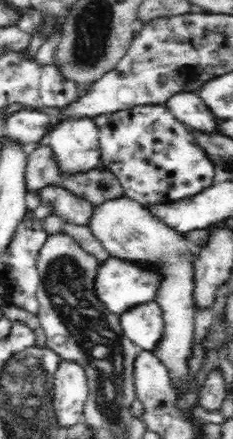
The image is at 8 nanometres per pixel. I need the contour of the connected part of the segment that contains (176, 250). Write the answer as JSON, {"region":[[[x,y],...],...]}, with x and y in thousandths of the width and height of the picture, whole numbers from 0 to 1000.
{"region":[[[545,449],[489,456],[446,456],[403,467],[395,485],[373,497],[373,517],[433,551],[468,585],[524,592],[592,592],[631,599],[670,599],[695,608],[712,638],[678,665],[670,686],[704,708],[712,752],[704,770],[678,784],[678,809],[721,831],[738,856],[747,884],[764,891],[768,920],[807,936],[820,950],[820,923],[850,923],[841,879],[824,868],[781,879],[764,870],[807,847],[803,811],[824,806],[820,774],[833,765],[841,706],[828,702],[824,631],[828,631],[828,574],[807,565],[807,547],[790,533],[747,526],[742,519],[695,510],[644,492],[597,460]]]}

